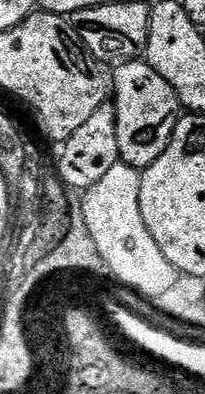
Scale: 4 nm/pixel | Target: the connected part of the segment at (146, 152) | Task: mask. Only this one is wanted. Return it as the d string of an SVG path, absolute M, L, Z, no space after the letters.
M123 61L116 67L109 87L113 92L119 157L130 167L145 169L165 153L181 118L181 104L173 85L146 61Z

